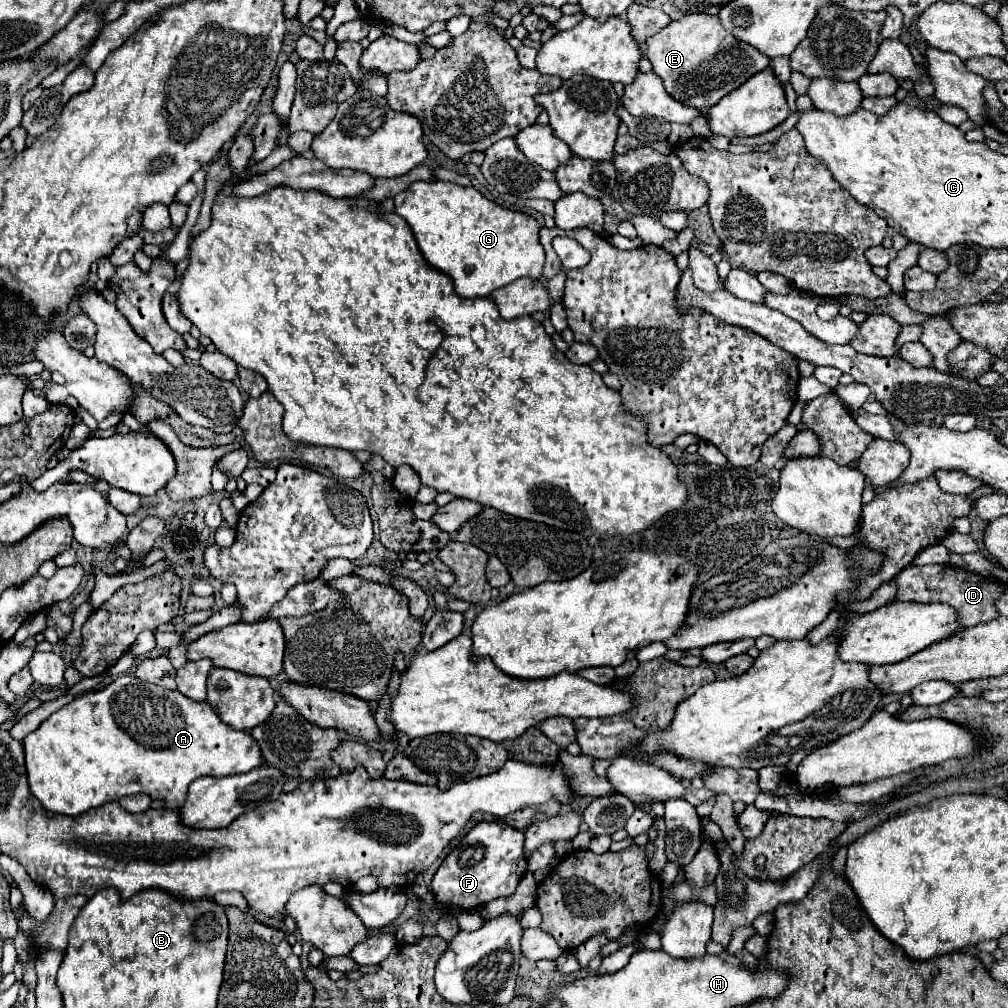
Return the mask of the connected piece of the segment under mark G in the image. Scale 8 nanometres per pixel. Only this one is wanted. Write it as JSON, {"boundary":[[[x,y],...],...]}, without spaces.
{"boundary":[[[419,181],[395,197],[395,213],[409,223],[419,243],[419,249],[423,257],[429,261],[429,265],[447,273],[455,283],[455,291],[461,297],[489,297],[495,289],[509,285],[515,279],[539,279],[543,273],[545,253],[539,243],[537,219],[521,211],[509,211],[495,205],[493,201],[485,199],[475,187],[461,187],[447,181]]]}

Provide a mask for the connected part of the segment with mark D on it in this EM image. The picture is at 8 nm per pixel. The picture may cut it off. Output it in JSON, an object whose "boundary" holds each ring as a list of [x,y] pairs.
{"boundary":[[[909,565],[897,577],[897,599],[917,603],[947,603],[957,609],[957,621],[961,627],[975,627],[977,623],[993,621],[999,617],[995,609],[995,597],[1003,595],[1007,583],[997,577],[985,577],[959,569],[955,565]]]}

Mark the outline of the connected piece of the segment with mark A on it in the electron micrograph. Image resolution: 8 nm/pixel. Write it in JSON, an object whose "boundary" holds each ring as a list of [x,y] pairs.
{"boundary":[[[123,675],[101,691],[73,699],[45,719],[39,729],[29,733],[23,745],[31,793],[47,811],[71,817],[137,793],[147,793],[153,799],[169,799],[169,809],[177,809],[187,799],[187,785],[197,777],[247,773],[261,765],[261,751],[251,733],[231,729],[207,701],[197,703],[179,691],[167,691],[139,681],[135,675]]]}

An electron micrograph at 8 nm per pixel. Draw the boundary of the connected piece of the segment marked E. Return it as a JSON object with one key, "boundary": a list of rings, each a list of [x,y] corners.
{"boundary":[[[701,13],[683,15],[679,21],[671,21],[645,41],[645,49],[645,55],[653,63],[653,71],[663,79],[667,93],[703,113],[749,77],[771,65],[771,59],[763,57],[753,45],[741,43],[733,33],[727,33],[727,29],[719,25],[719,17]]]}

